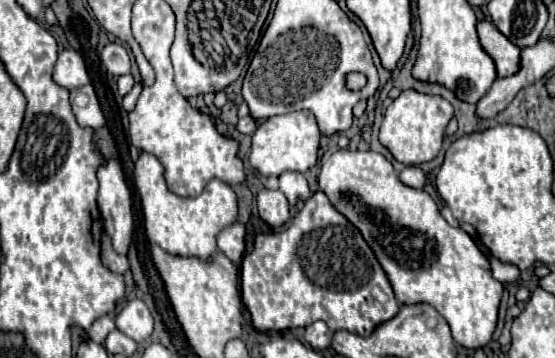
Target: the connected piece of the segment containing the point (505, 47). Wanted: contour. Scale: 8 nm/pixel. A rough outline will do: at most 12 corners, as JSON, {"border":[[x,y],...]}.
{"border":[[478,22],[478,38],[498,78],[518,72],[520,48],[494,24]]}

